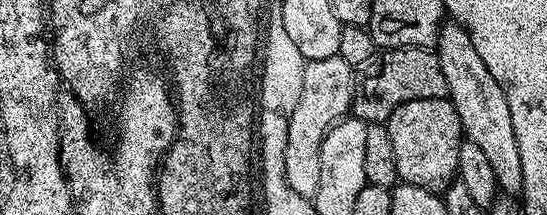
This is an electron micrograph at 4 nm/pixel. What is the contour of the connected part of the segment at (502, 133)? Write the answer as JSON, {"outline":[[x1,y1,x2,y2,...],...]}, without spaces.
{"outline":[[444,22,443,28,439,30,437,50,441,71,445,73,447,94,457,109,457,117,461,117,466,140,485,152,485,158,489,160,489,165,493,165,493,173,502,192,522,192,521,153,513,133,513,117,509,117,509,101,505,101,501,85,497,85,493,73,485,69,485,61,481,61,473,41,469,41,469,33,465,33,460,23]]}

